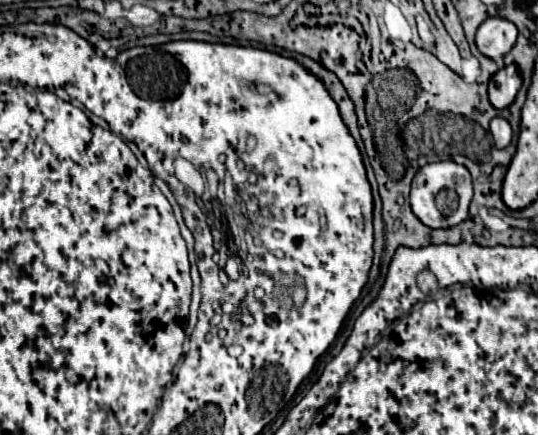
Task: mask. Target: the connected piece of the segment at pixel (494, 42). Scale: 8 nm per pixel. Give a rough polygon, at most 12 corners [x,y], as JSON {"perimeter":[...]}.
{"perimeter":[[487,18],[477,48],[501,60],[515,44],[517,28],[505,18]]}

